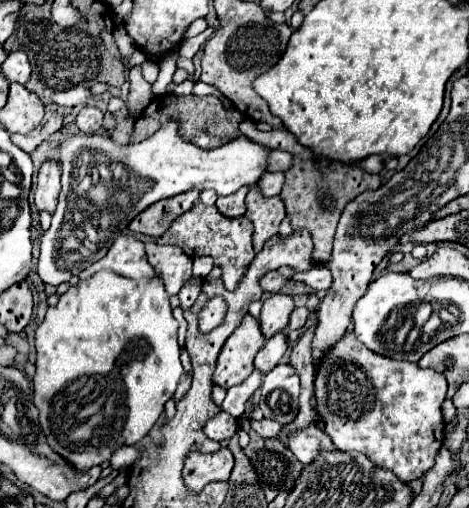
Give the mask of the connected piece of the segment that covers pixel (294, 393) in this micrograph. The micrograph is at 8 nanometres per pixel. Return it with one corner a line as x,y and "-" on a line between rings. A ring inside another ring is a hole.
280,363
280,365
276,365
276,367
264,377
258,407
262,409
264,417
274,419
274,421
286,425
286,423
290,423
290,421
296,417
296,413
298,413
298,393
300,393
300,383
298,383
298,375
296,375
294,367
290,367
288,363
-
274,389
282,389
282,391
286,391
286,393
292,397
292,403
290,403
292,409
290,409
290,413
274,413
274,411
268,407
266,399
268,399
268,395
270,395

